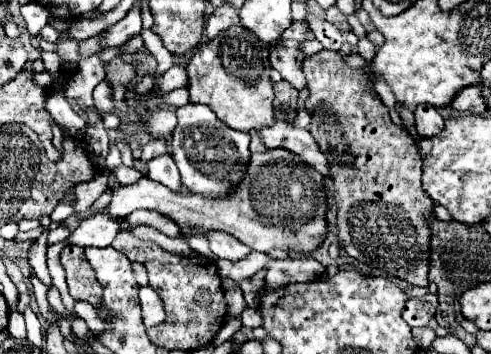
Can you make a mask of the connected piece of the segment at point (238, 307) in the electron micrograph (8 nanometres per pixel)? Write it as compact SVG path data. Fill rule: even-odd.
M222 279L224 296L226 299L226 303L228 303L228 315L226 315L226 319L238 317L238 315L240 315L240 313L242 313L242 311L246 309L246 301L244 301L244 295L242 295L242 291L240 291L240 288L234 285L236 284L231 279Z

